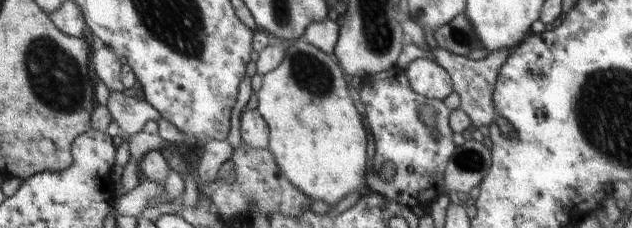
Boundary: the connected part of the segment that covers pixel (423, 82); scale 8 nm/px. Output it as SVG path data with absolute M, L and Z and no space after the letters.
M428 58L414 59L404 70L414 92L443 101L452 95L452 75Z

